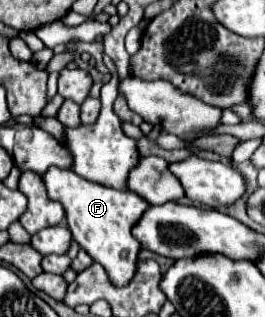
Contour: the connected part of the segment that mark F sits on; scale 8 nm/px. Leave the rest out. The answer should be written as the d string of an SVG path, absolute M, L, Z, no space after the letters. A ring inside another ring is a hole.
M56 166L42 174L42 182L48 190L48 196L64 206L68 228L80 248L84 248L94 258L94 262L102 264L108 270L112 284L126 286L136 272L136 260L140 250L140 242L132 236L132 226L140 220L150 204L130 190L104 188L100 184L92 184L80 178L72 170Z

